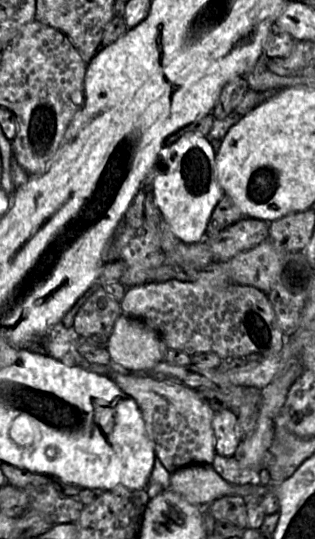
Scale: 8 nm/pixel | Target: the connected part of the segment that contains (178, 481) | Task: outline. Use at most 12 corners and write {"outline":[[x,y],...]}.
{"outline":[[192,464],[171,474],[170,489],[207,507],[234,486],[211,465]]}

